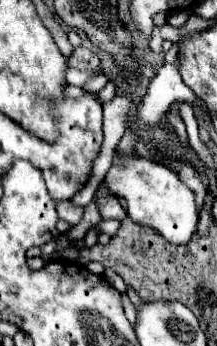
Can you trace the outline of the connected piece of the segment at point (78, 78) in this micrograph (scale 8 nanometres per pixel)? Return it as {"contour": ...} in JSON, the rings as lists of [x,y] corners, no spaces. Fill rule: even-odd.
{"contour":[[[68,68],[66,70],[66,82],[68,84],[72,84],[72,86],[82,86],[88,78],[92,78],[92,76],[96,76],[94,72],[80,72],[80,70],[74,70],[74,68]]]}

